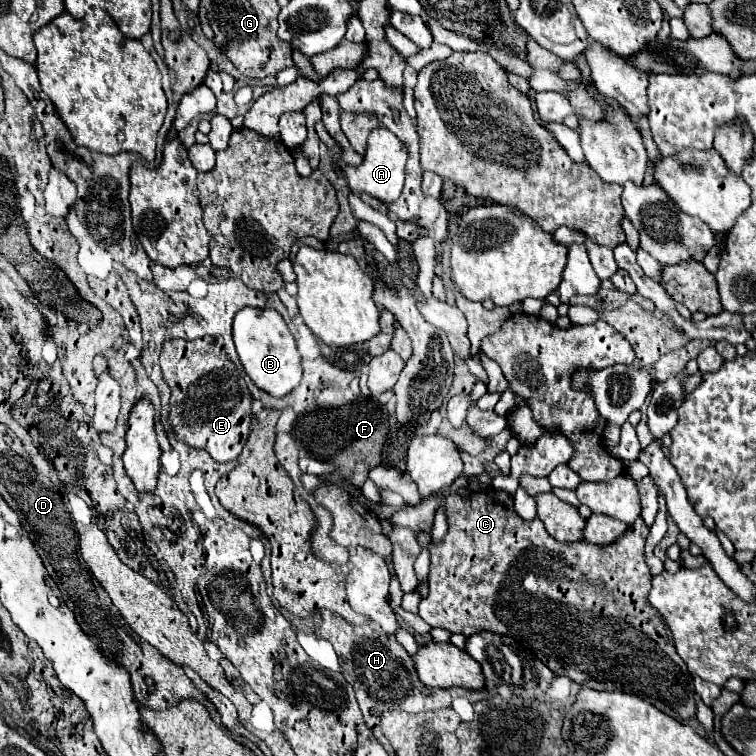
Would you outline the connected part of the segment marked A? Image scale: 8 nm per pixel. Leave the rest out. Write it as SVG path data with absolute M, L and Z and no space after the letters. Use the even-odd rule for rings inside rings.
M322 122L316 124L316 132L318 132L320 140L326 144L326 148L332 156L334 172L340 178L346 180L348 188L354 194L358 194L358 196L360 194L370 194L384 204L392 204L394 200L398 200L398 196L402 194L402 188L404 188L404 174L406 174L404 166L406 166L408 152L406 152L406 146L388 128L376 128L376 130L370 132L370 136L368 136L368 158L364 158L364 162L360 166L350 166L342 160L342 146L326 132Z

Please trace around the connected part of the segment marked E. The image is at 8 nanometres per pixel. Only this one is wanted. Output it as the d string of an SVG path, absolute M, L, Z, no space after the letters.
M198 338L198 340L166 340L162 344L160 366L166 384L172 390L170 396L170 426L176 432L176 438L196 450L206 450L216 462L232 462L240 456L242 448L248 442L250 426L252 426L252 396L246 388L244 378L236 372L234 364L226 356L222 338Z

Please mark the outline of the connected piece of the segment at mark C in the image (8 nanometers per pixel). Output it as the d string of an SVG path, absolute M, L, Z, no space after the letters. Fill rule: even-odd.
M494 488L466 498L450 494L446 498L446 516L450 530L442 546L430 544L428 596L422 600L418 612L430 626L444 628L450 634L464 634L466 638L480 630L512 636L534 650L558 676L568 676L578 684L586 680L614 682L618 690L644 698L672 718L688 720L696 716L692 676L674 650L662 614L648 602L652 574L644 546L650 526L646 526L642 518L630 524L626 532L608 546L582 540L562 544L548 536L542 520L534 518L532 522L524 522L518 518L512 508L512 496Z

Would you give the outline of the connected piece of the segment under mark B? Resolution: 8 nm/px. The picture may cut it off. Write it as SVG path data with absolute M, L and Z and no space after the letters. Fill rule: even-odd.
M242 308L234 316L234 344L246 374L260 390L268 392L274 398L284 398L300 384L300 376L302 376L300 354L296 350L296 342L284 318L276 310Z

